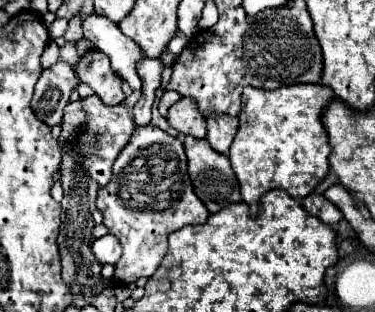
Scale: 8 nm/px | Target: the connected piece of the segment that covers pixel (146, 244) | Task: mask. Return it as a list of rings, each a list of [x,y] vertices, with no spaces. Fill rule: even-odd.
[[[153,124],[137,126],[133,130],[127,146],[121,150],[121,154],[113,164],[111,182],[107,186],[101,186],[97,192],[97,208],[105,216],[103,224],[109,228],[113,236],[119,238],[123,248],[123,256],[115,264],[117,284],[131,284],[131,282],[137,282],[141,276],[147,276],[147,278],[153,276],[163,256],[167,254],[167,236],[187,224],[203,224],[209,216],[207,208],[193,192],[191,180],[187,174],[187,156],[185,156],[183,144]]]

